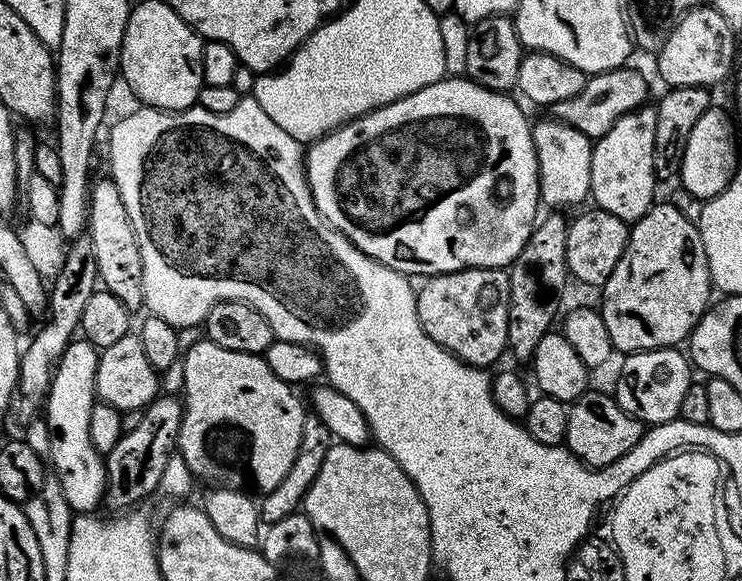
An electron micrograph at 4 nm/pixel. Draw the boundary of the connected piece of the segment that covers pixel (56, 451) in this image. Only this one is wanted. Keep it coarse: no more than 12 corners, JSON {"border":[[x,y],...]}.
{"border":[[73,339],[48,387],[50,470],[95,513],[105,457],[90,442],[98,349]]}

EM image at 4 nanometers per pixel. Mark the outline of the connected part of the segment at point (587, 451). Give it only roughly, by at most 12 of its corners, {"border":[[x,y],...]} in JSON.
{"border":[[615,395],[571,401],[564,444],[589,468],[618,462],[646,428]]}

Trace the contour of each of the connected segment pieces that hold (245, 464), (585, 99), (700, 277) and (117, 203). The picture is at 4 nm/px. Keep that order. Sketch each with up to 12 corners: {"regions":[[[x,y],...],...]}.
{"regions":[[[187,345],[178,454],[263,494],[302,446],[305,401],[263,355]],[[625,66],[589,75],[555,119],[599,138],[648,103],[647,78]],[[653,203],[598,311],[617,353],[683,345],[714,296],[698,225]],[[111,177],[93,183],[87,231],[97,277],[141,309],[142,260]]]}

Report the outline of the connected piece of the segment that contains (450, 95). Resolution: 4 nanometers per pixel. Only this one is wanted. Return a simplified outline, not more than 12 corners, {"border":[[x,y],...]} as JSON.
{"border":[[445,78],[306,152],[409,278],[507,269],[541,207],[511,95]]}

